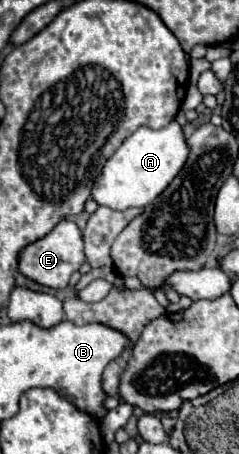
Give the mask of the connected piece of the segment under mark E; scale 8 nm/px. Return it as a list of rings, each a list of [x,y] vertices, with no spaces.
[[[61,220],[47,236],[27,244],[21,252],[19,252],[19,260],[17,260],[17,268],[23,276],[27,276],[29,280],[53,288],[53,290],[61,290],[67,288],[69,284],[69,276],[79,270],[79,266],[85,262],[85,254],[83,254],[83,240],[81,240],[81,230],[77,228],[75,222],[71,220]]]

